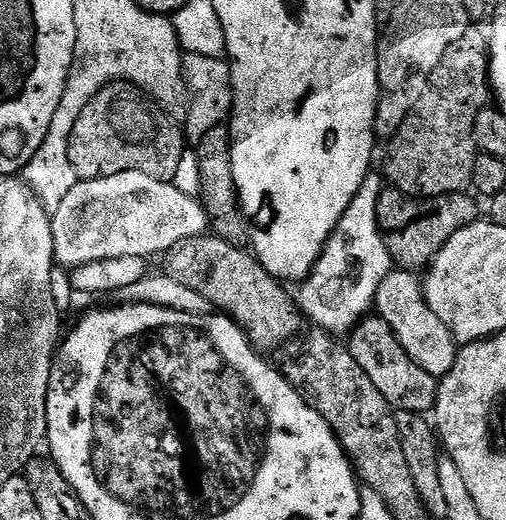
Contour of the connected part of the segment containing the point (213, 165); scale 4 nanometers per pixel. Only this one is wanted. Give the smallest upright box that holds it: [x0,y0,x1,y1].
[196,123,251,249]

